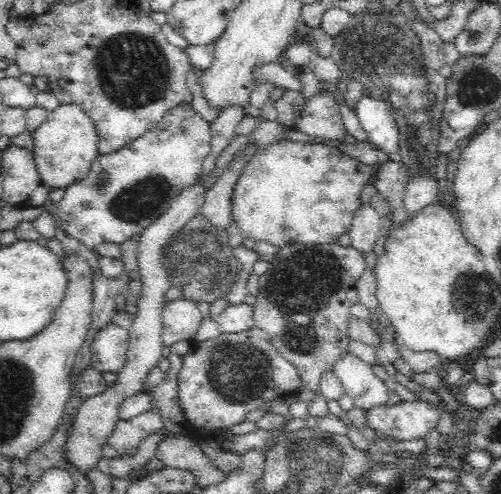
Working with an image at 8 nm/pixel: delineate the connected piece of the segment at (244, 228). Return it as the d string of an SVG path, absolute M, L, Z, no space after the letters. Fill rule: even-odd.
M280 140L256 147L232 186L230 223L236 224L243 240L266 242L276 248L291 243L338 243L364 204L360 194L372 176L370 165L331 144Z

